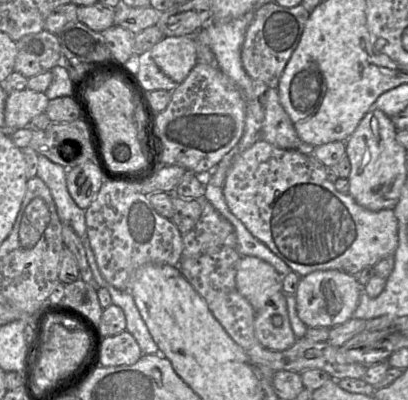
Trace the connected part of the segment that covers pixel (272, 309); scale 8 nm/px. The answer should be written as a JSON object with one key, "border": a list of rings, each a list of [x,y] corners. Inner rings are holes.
{"border":[[[274,294],[266,305],[256,312],[255,335],[267,349],[282,351],[294,345],[297,338],[292,330],[287,309],[286,294]]]}

